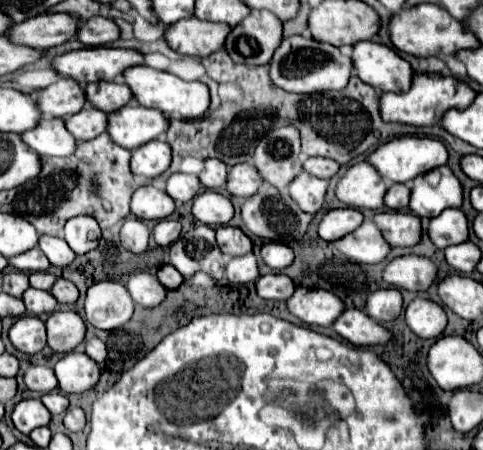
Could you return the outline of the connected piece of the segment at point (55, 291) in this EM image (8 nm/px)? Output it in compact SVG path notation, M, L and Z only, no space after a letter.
M59 278L59 280L55 282L55 286L51 288L51 294L59 300L59 304L73 304L73 302L77 302L77 298L79 298L77 286L75 286L73 282L65 280L65 278Z

